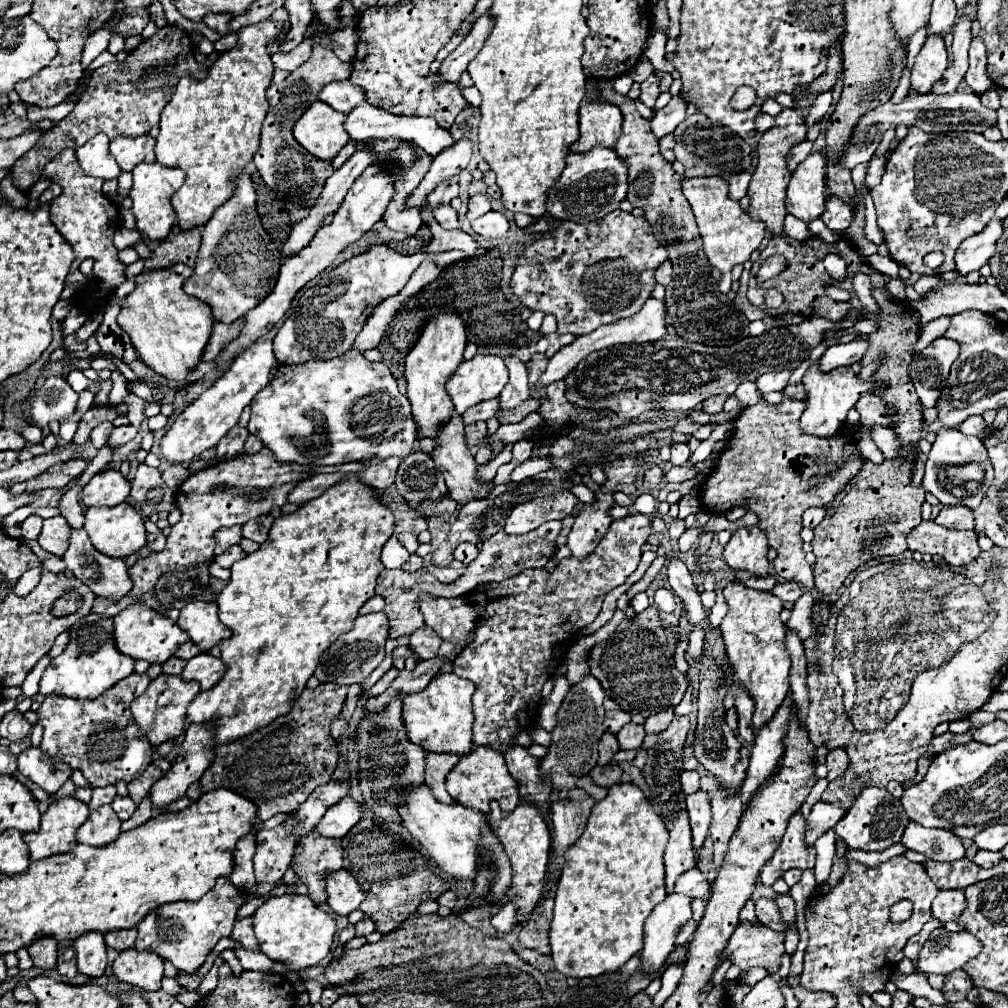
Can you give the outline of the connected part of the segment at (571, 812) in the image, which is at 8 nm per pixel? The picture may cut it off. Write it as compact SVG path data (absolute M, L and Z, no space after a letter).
M580 788L572 790L572 794L568 796L568 804L560 804L554 798L550 862L558 872L566 866L566 850L584 832L584 826L586 826L592 806L594 806L594 800Z

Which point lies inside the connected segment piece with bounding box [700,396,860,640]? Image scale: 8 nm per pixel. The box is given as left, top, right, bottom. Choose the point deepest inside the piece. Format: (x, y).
(782, 472)

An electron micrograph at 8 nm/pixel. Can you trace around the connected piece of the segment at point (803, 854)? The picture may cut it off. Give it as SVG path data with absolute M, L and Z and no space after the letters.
M800 812L792 816L788 822L786 834L774 852L774 856L764 864L760 882L764 886L772 886L786 870L800 868L800 870L812 870L816 862L816 850L814 846L804 846L804 818Z

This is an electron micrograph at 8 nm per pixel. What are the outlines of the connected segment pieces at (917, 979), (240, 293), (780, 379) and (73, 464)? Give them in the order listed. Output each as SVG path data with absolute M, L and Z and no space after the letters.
M894 972L892 974L892 982L900 988L900 990L906 990L910 992L912 996L924 996L928 998L932 1004L938 1004L938 1006L948 1006L948 1000L944 1000L944 994L940 990L934 990L930 988L928 980L924 978L924 974L902 974L902 972Z
M242 172L236 182L236 194L204 226L194 274L184 282L184 292L206 302L218 316L218 322L234 322L258 306L274 290L282 264L280 246L264 230L256 212L256 192L250 176Z
M782 370L782 372L770 372L770 374L762 374L760 378L756 378L756 386L762 394L768 394L772 390L784 390L790 378L790 370Z
M72 458L72 460L62 464L62 472L68 474L68 476L80 476L84 472L86 464L88 464L86 458Z

